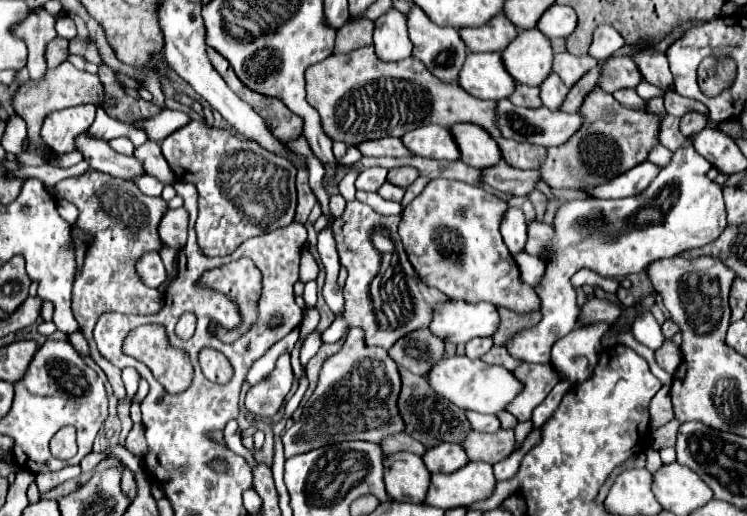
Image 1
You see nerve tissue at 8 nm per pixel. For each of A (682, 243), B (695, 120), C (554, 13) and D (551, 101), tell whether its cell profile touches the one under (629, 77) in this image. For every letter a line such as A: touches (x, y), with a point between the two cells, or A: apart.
A: apart
B: apart
C: apart
D: apart

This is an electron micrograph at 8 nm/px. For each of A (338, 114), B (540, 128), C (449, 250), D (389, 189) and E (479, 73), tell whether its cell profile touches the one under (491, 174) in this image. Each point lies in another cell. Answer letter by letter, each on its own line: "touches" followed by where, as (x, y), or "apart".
A: touches (517, 167)
B: apart
C: touches (487, 188)
D: apart
E: apart

